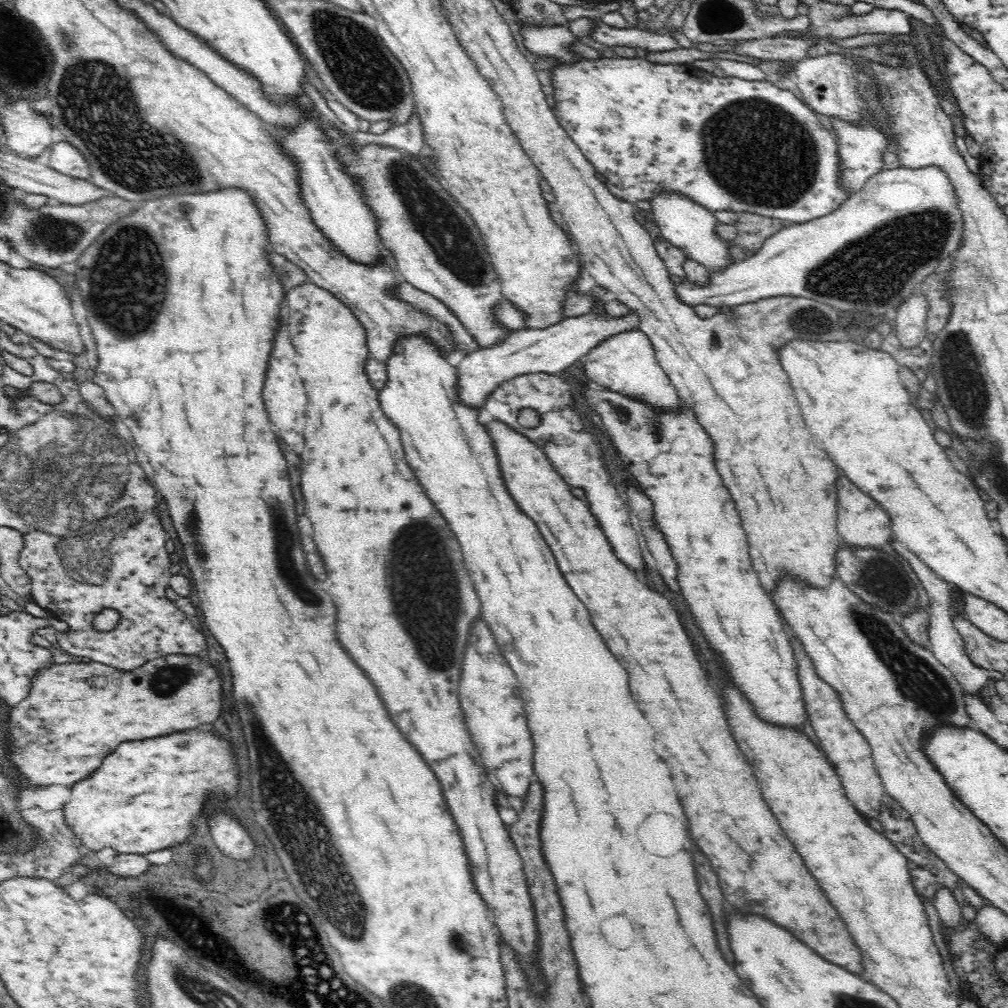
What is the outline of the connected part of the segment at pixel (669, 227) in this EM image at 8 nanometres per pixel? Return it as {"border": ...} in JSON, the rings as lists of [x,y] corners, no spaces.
{"border":[[[677,190],[677,192],[656,194],[648,202],[648,206],[650,206],[652,218],[656,220],[656,226],[660,228],[662,238],[666,238],[670,244],[674,244],[684,256],[688,256],[690,260],[696,260],[698,264],[702,264],[706,270],[711,272],[724,269],[732,263],[732,258],[730,258],[732,244],[722,240],[716,234],[717,220],[714,217],[714,212],[706,208],[705,205]]]}

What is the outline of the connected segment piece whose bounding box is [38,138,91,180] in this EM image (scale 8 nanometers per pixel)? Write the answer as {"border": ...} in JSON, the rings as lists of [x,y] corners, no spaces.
{"border":[[[62,138],[52,140],[51,144],[43,149],[42,156],[38,159],[54,170],[74,178],[88,180],[91,178],[89,164],[81,152]]]}

